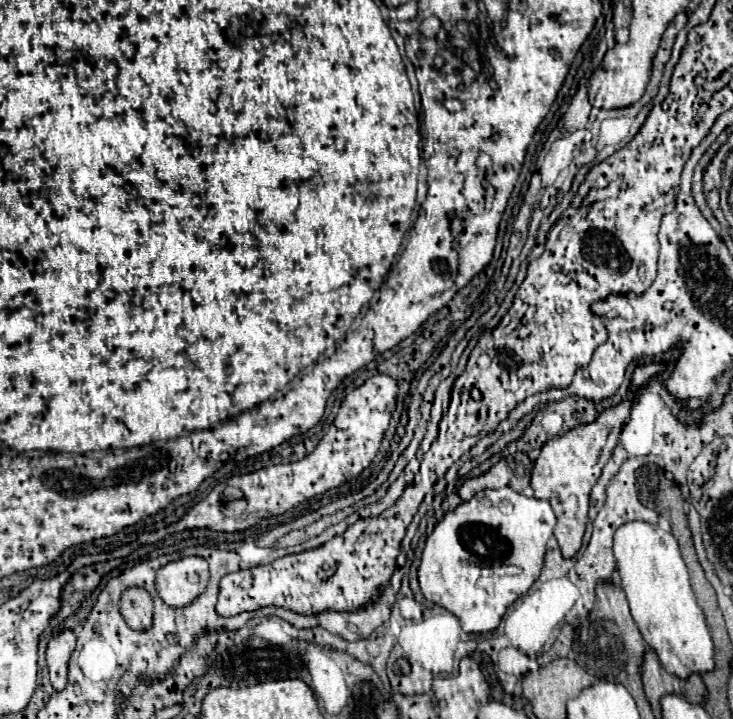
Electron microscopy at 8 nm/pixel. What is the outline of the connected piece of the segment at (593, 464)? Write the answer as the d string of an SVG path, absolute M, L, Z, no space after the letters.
M624 399L620 405L604 409L596 417L596 421L576 425L574 429L566 431L564 435L546 441L546 445L540 451L540 457L534 461L530 485L534 489L534 497L546 499L556 513L558 523L554 527L554 535L558 539L558 545L560 545L564 557L574 557L582 545L582 535L584 535L586 521L588 521L590 489L598 481L602 467L608 463L608 459L618 443L620 431L624 427L626 419L630 417L634 403L636 401Z

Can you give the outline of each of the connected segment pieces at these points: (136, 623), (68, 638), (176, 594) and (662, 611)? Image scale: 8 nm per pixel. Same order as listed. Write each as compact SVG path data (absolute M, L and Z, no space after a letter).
M128 587L120 599L120 613L132 629L148 629L152 625L152 597L144 587Z
M64 629L58 637L52 637L46 647L46 665L50 671L50 681L56 691L64 689L66 673L68 673L68 659L76 647L76 633L72 629Z
M202 557L170 561L156 573L156 589L166 605L184 607L198 597L208 583L208 563Z
M630 521L614 535L614 557L632 617L646 643L658 653L662 667L682 679L690 673L710 671L714 667L714 645L704 613L694 599L676 537L658 525Z

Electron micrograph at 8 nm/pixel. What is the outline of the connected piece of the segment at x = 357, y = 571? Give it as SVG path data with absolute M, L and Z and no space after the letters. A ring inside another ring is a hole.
M396 505L382 511L376 521L376 535L370 539L370 543L368 519L360 519L342 535L336 535L316 549L286 555L268 565L224 575L224 579L220 581L216 613L228 617L242 611L254 611L264 605L280 605L304 615L312 615L324 609L356 611L358 607L374 599L380 585L388 583L396 567L400 541L416 512L398 511ZM402 515L406 521L402 521Z

